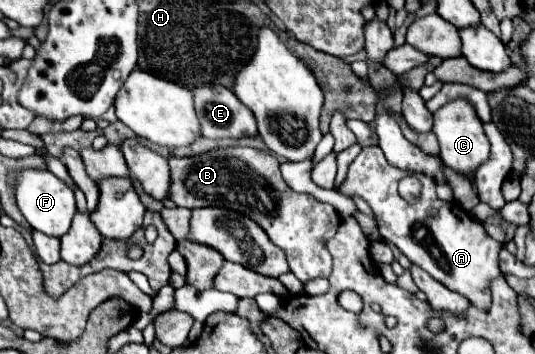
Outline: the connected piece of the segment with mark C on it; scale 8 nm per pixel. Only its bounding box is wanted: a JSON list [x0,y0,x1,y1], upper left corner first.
[432,97,490,177]

